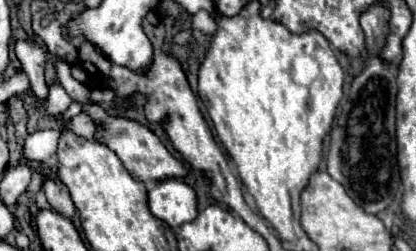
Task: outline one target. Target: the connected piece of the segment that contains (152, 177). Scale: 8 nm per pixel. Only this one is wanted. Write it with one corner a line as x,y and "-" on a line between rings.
57,60
55,62
55,70
57,70
57,78
59,78
59,84
63,86
63,90
71,96
73,102
79,102
83,112
93,120
95,124
95,140
109,146
123,162
123,166
129,170
129,174
143,182
143,184
149,184
149,182
159,182
163,178
175,178
175,176
185,176
185,168
183,164
173,158
169,154
169,150
163,146
163,142
141,122
137,120
131,120
131,118
125,118
125,116
113,116
109,114
107,110
103,110
99,104
91,102
89,100
89,88
77,80
71,78
69,74
69,64
63,62
63,60

